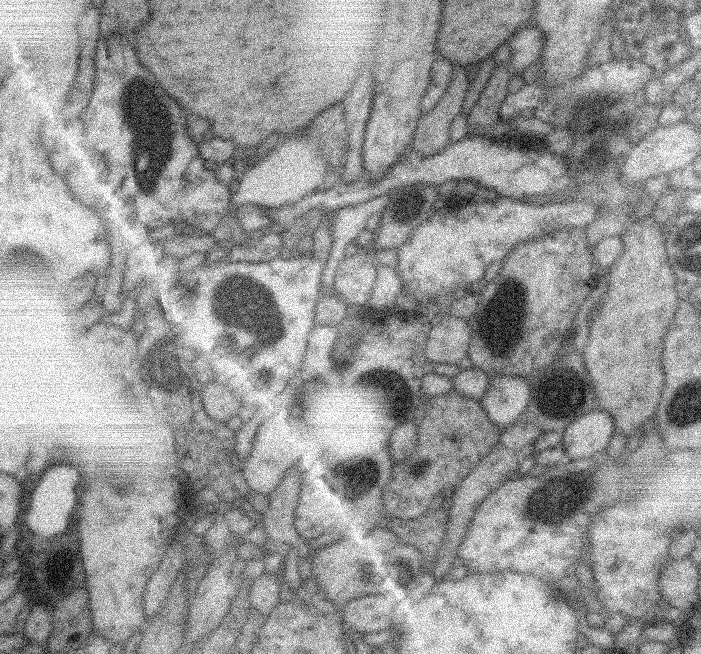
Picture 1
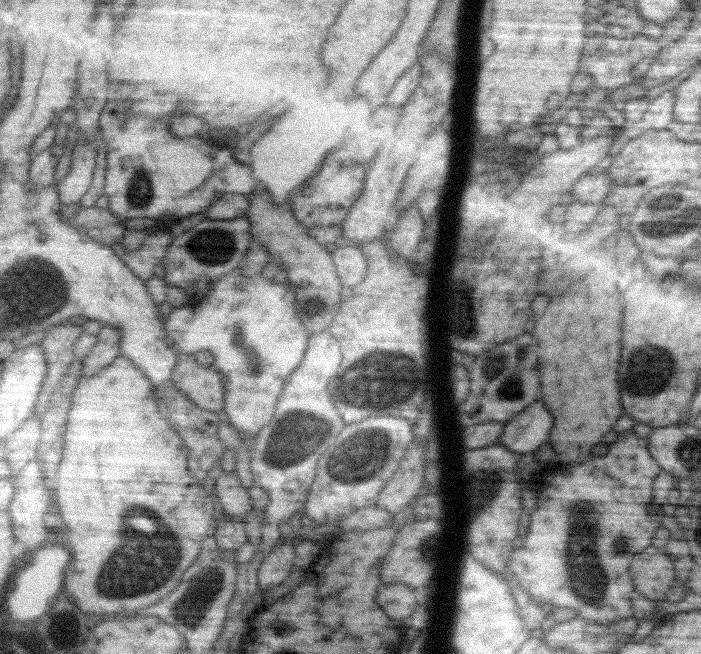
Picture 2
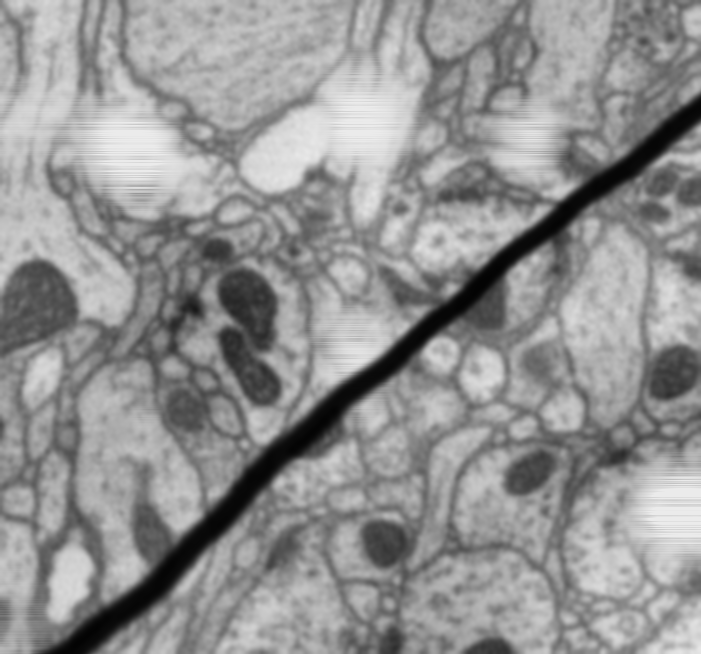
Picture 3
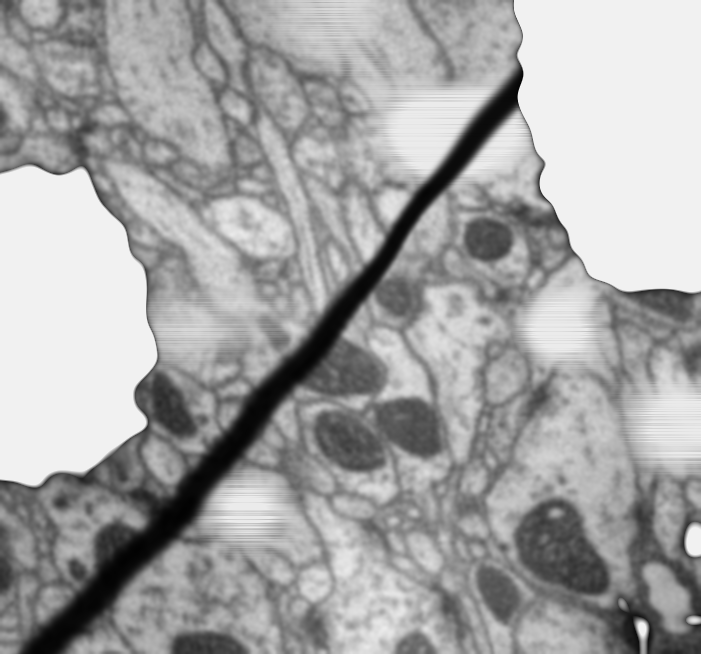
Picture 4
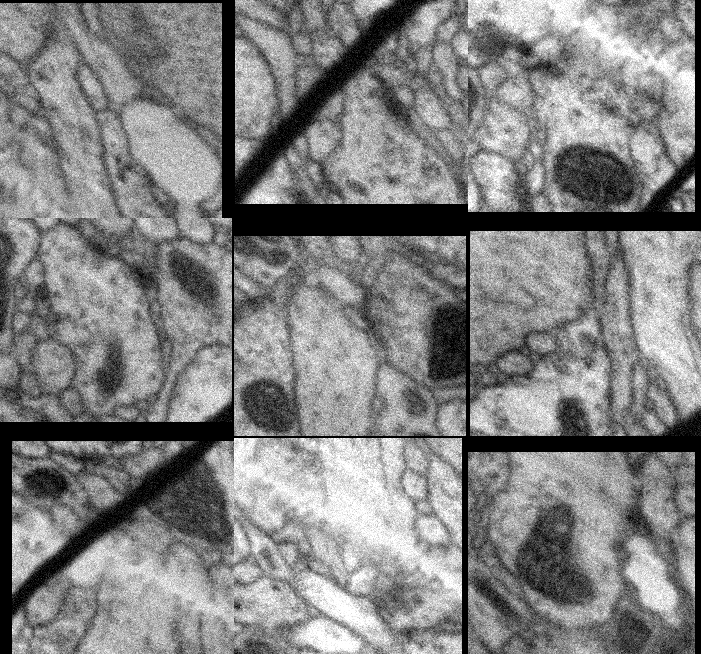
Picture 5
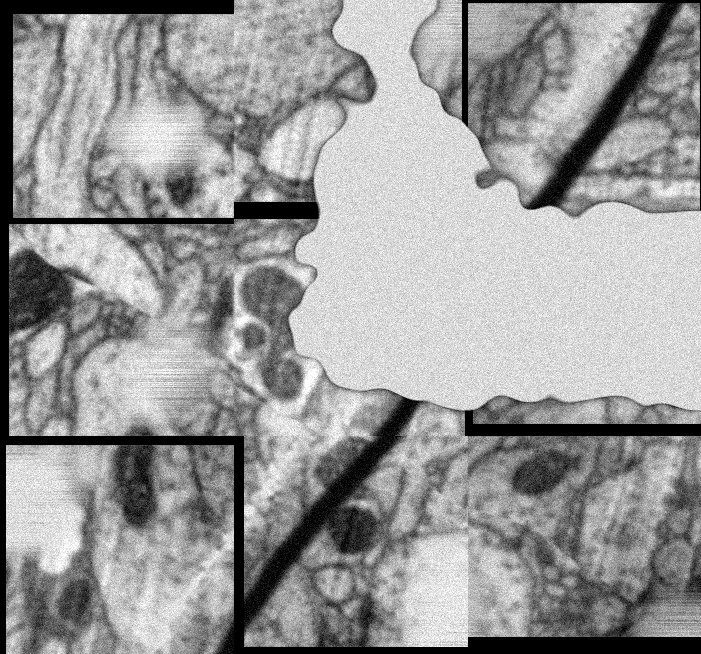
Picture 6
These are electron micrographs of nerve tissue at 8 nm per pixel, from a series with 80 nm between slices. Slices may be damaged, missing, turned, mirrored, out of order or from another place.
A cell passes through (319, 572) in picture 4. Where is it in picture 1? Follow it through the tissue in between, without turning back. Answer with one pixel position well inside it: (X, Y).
(370, 615)

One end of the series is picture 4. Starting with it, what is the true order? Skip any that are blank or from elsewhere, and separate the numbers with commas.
4, 2, 5, 3, 6, 1

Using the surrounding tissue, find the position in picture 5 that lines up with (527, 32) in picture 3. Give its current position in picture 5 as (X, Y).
(404, 457)

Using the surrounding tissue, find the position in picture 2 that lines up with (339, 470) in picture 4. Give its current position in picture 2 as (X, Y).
(368, 485)

